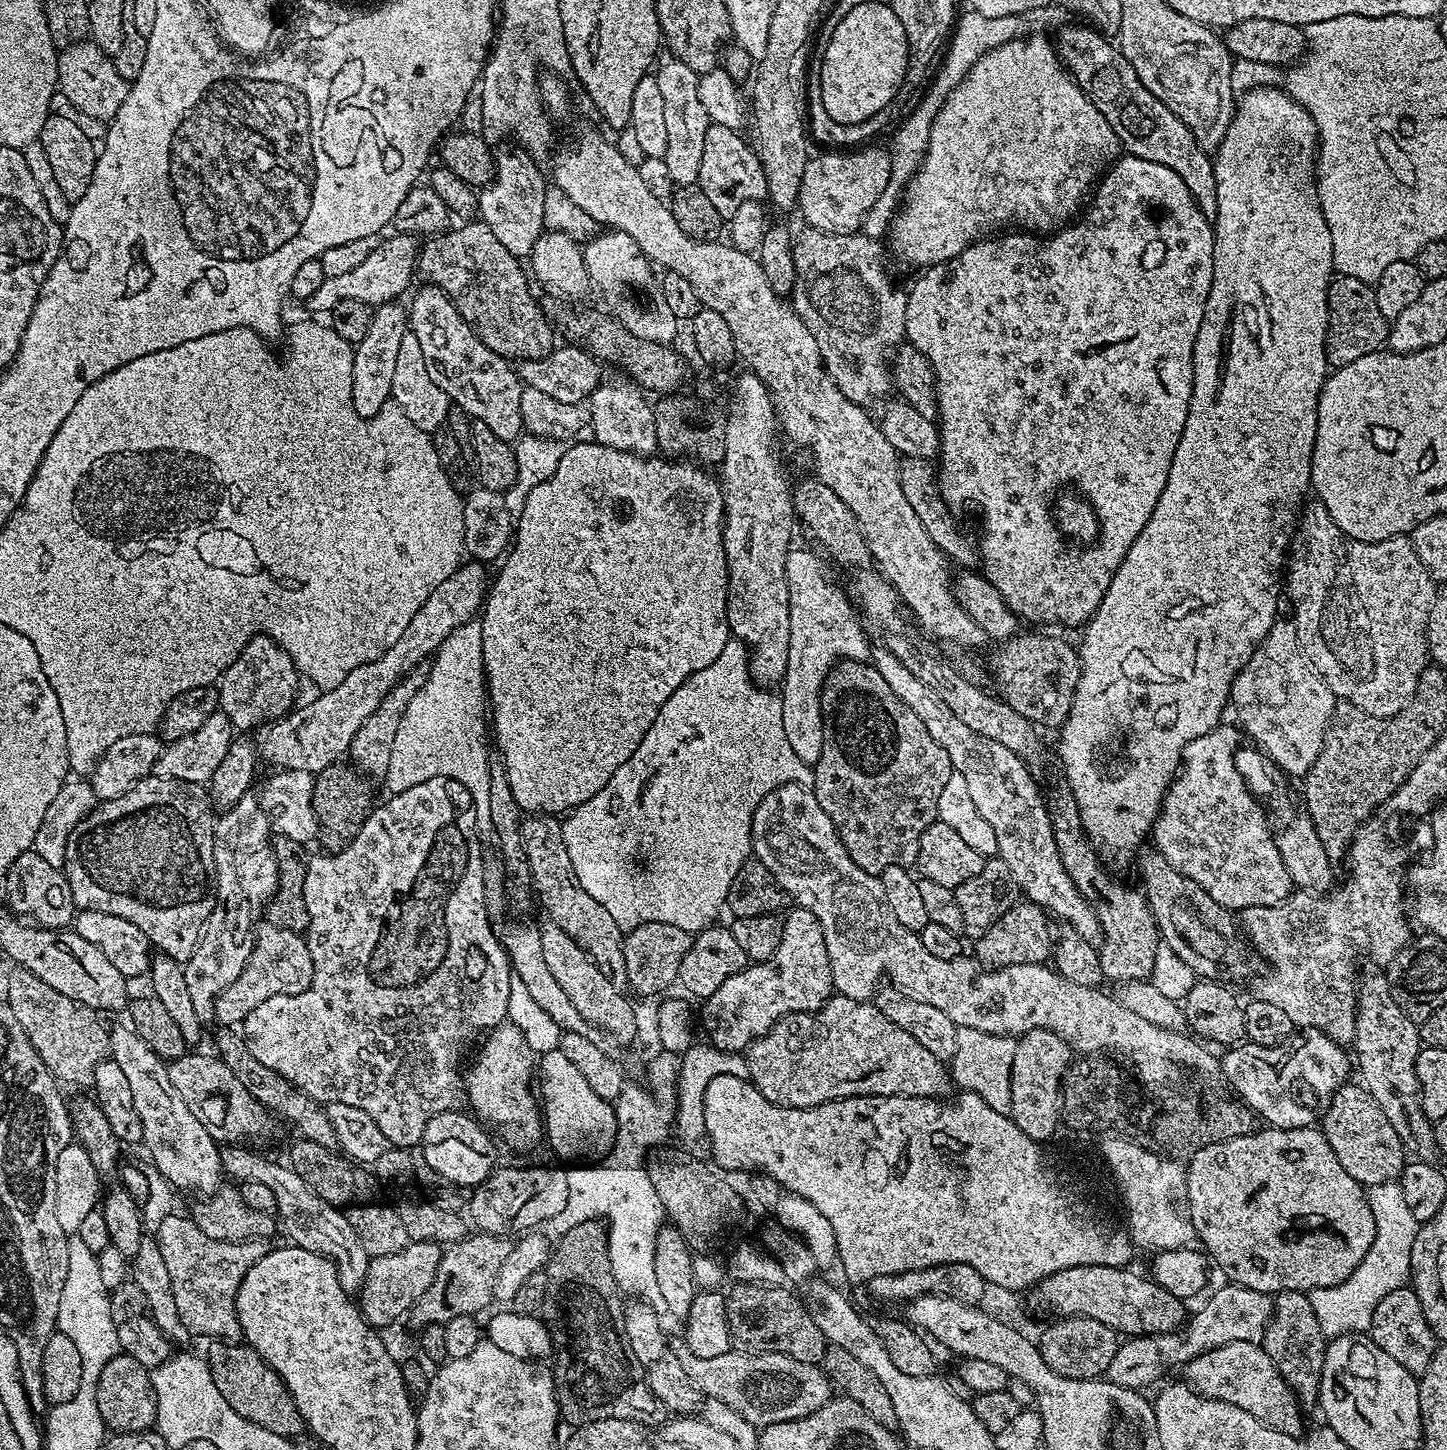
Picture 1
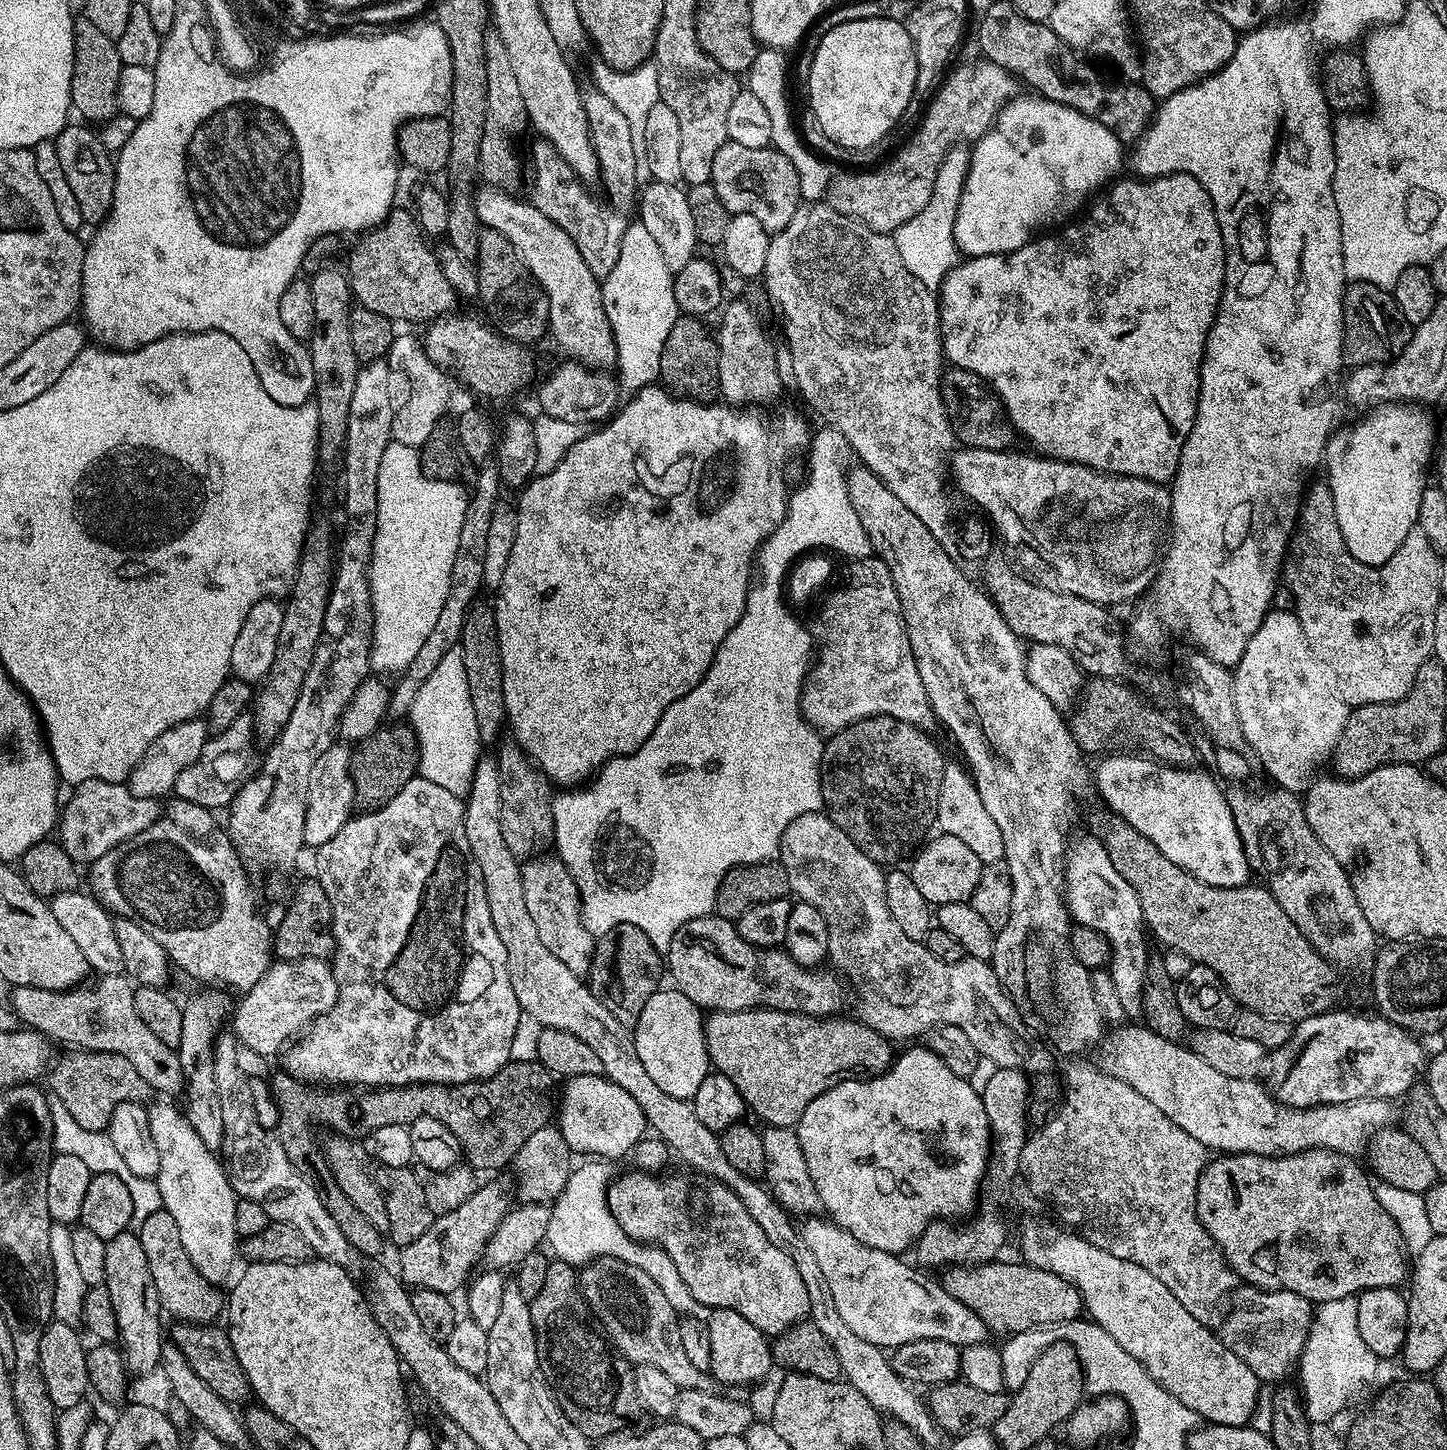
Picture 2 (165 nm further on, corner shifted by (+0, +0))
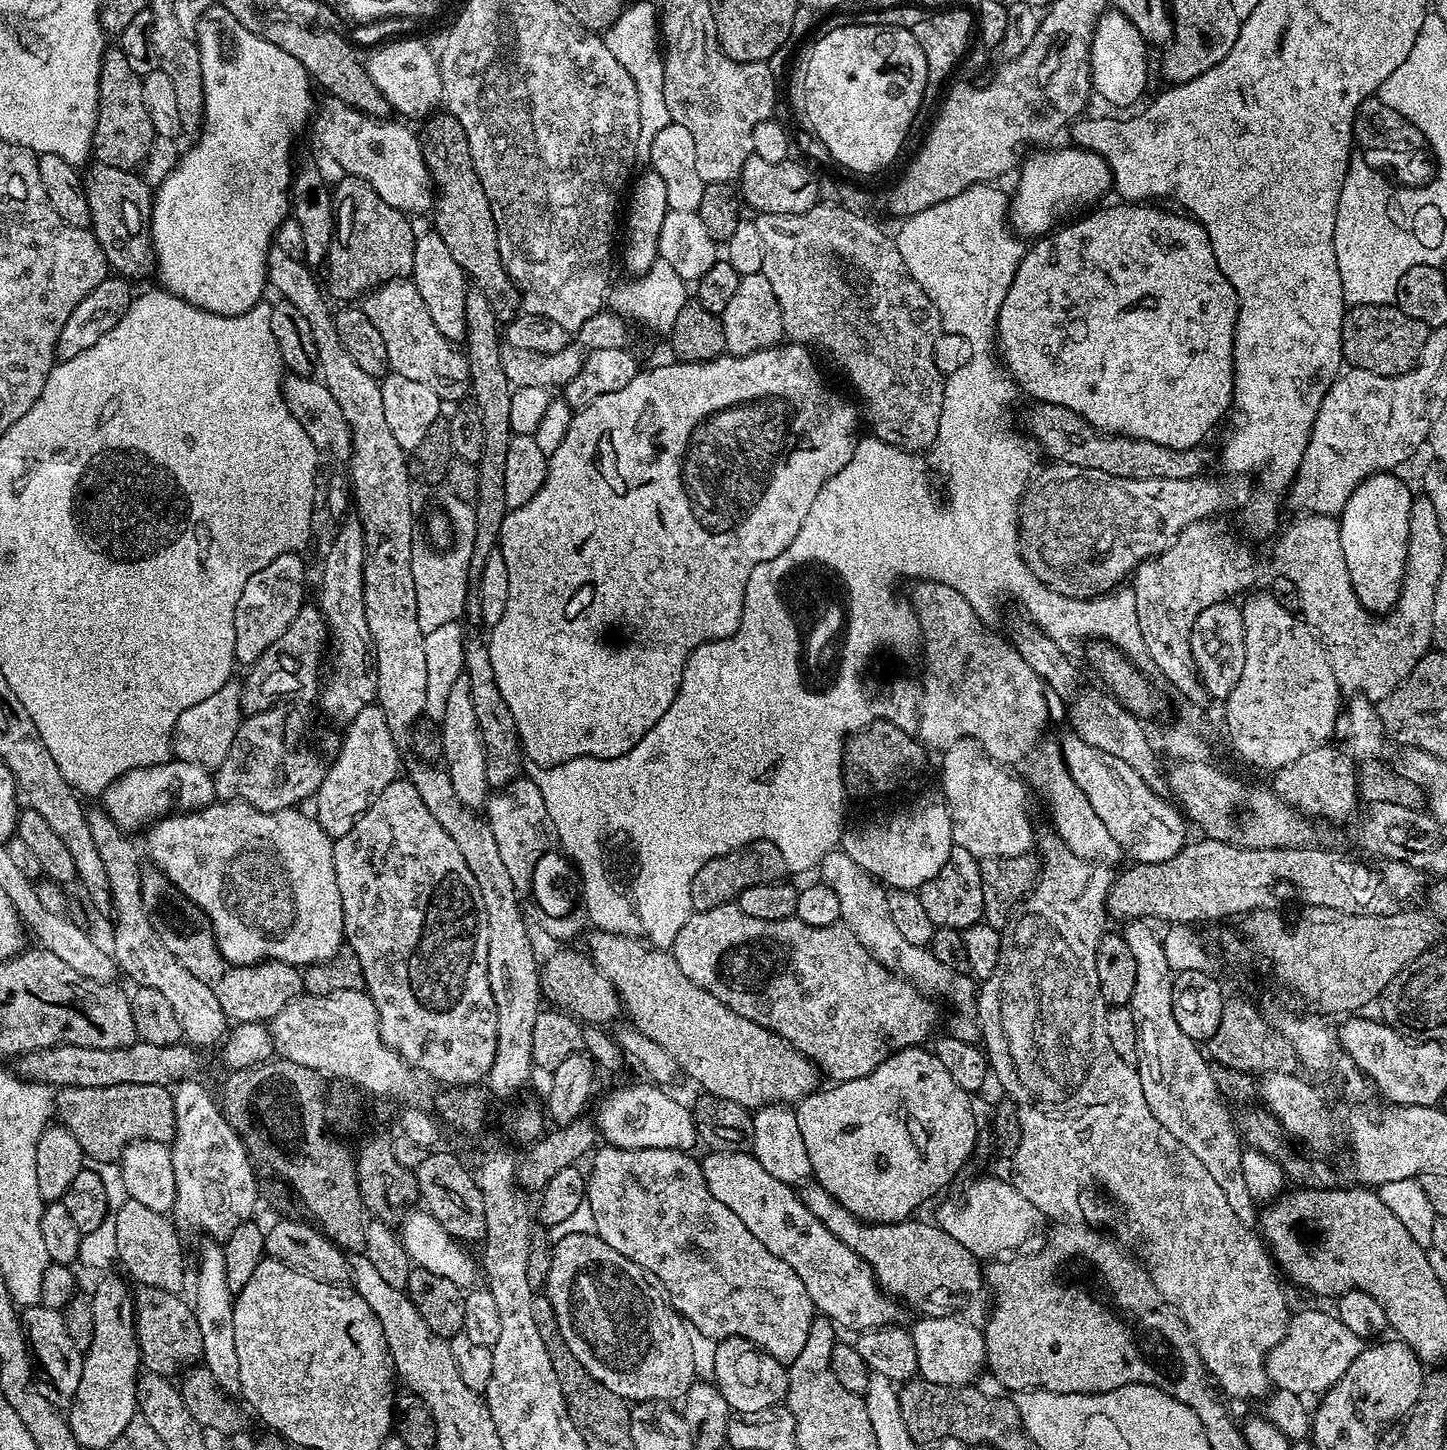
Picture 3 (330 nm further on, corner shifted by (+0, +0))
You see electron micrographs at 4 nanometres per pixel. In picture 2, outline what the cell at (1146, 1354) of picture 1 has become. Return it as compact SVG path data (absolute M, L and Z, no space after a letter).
M1240 1286L1235 1289L1236 1301L1227 1309L1218 1335L1225 1346L1234 1350L1261 1382L1280 1380L1297 1367L1314 1315L1313 1301L1286 1290L1266 1292L1262 1288Z

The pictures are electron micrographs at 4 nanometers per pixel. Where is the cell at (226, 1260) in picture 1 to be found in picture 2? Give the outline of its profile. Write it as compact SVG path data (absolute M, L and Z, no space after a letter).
M166 1211L150 1215L138 1227L138 1235L142 1242L142 1250L146 1252L146 1262L150 1264L150 1275L154 1278L154 1286L158 1290L160 1307L177 1321L186 1324L212 1324L215 1316L225 1311L226 1300L221 1289L208 1283L202 1274L190 1262L186 1250L182 1250L178 1238L178 1226L174 1226L174 1218Z

